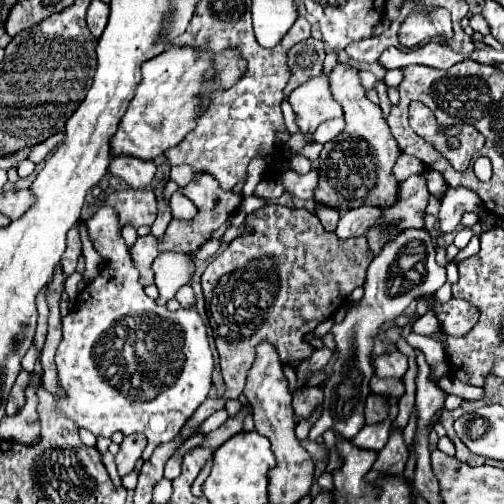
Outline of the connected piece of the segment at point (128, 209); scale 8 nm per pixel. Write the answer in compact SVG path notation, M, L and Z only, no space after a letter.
M127 189L127 191L117 191L113 195L107 195L105 199L97 199L87 213L95 213L101 207L113 207L117 211L119 225L131 225L135 229L147 225L151 227L155 217L157 217L157 199L153 189Z

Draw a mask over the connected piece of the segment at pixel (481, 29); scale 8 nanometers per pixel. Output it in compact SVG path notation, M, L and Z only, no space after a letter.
M475 14L469 19L470 27L481 35L491 35L491 29L481 14Z

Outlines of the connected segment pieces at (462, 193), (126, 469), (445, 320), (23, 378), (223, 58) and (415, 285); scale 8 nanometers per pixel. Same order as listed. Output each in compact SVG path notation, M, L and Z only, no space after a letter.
M449 187L441 199L441 209L437 215L439 231L451 233L459 227L461 217L465 213L479 213L479 211L485 211L485 207L475 191L467 187Z
M137 433L137 435L127 435L127 437L123 439L121 449L119 449L119 453L115 455L117 471L119 471L121 477L127 475L127 473L131 473L131 471L135 469L135 463L141 459L141 453L143 453L145 445L147 445L147 439L145 439L145 435L141 435L141 433Z
M451 299L437 307L437 319L445 333L465 335L477 323L477 309L461 299Z
M21 369L21 373L17 375L13 387L11 387L11 393L9 393L9 401L7 401L7 415L15 415L21 405L25 403L25 387L27 387L27 381L29 381L29 373L25 369Z
M169 47L161 55L141 65L141 83L137 85L135 97L131 99L127 113L123 115L117 133L111 137L111 155L155 159L169 147L181 143L181 139L195 127L195 113L207 107L207 99L195 103L195 95L203 91L203 71L215 61L219 87L231 87L245 71L245 61L239 59L237 51L225 51L221 55L209 55L189 47Z
M405 229L381 247L381 251L375 255L367 269L363 299L347 311L347 317L339 325L333 325L331 329L337 343L339 359L333 367L333 377L325 385L323 415L311 427L309 433L311 441L315 441L327 429L335 429L345 439L353 439L359 433L359 429L365 425L363 407L369 395L369 381L373 377L371 367L373 335L381 329L383 323L403 313L413 299L437 291L439 287L445 285L445 281L447 281L445 267L441 267L435 261L433 237L429 235L427 229Z

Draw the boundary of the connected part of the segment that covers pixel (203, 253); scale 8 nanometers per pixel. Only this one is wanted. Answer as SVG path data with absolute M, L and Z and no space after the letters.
M207 241L207 243L205 243L201 249L197 249L195 259L205 261L205 259L209 259L211 255L215 255L215 253L217 253L217 249L219 249L219 241Z

